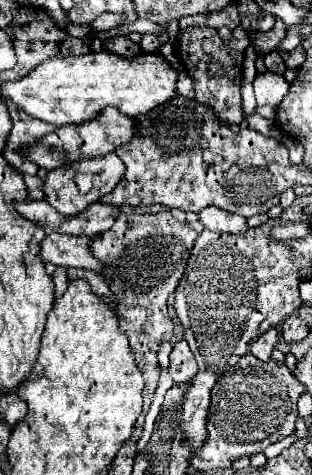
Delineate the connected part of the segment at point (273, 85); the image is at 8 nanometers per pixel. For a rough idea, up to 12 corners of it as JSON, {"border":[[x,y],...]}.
{"border":[[278,73],[254,79],[258,107],[276,107],[288,93],[288,81]]}

